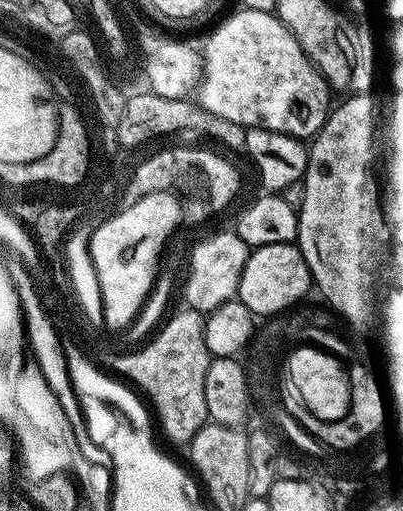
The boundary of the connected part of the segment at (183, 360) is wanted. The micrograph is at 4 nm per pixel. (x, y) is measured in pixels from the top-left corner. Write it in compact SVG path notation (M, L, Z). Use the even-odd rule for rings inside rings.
M182 309L171 320L164 322L162 326L146 340L144 345L136 346L125 353L118 354L117 373L132 388L137 389L138 394L149 404L157 427L163 430L163 435L171 443L190 444L193 436L197 434L208 422L207 406L205 405L205 373L209 369L212 355L208 353L203 336L204 316L200 312L190 309Z

